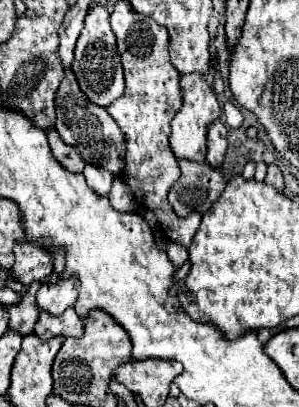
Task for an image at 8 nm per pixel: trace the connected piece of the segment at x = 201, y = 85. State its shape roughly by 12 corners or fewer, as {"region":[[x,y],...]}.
{"region":[[184,75],[170,127],[178,159],[206,159],[220,105],[202,75]]}

